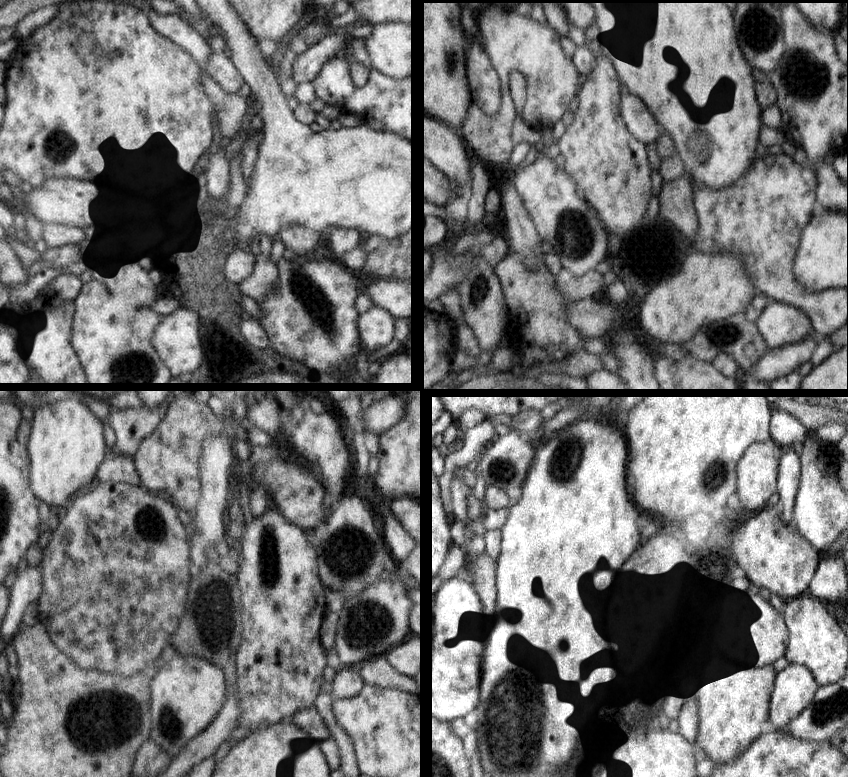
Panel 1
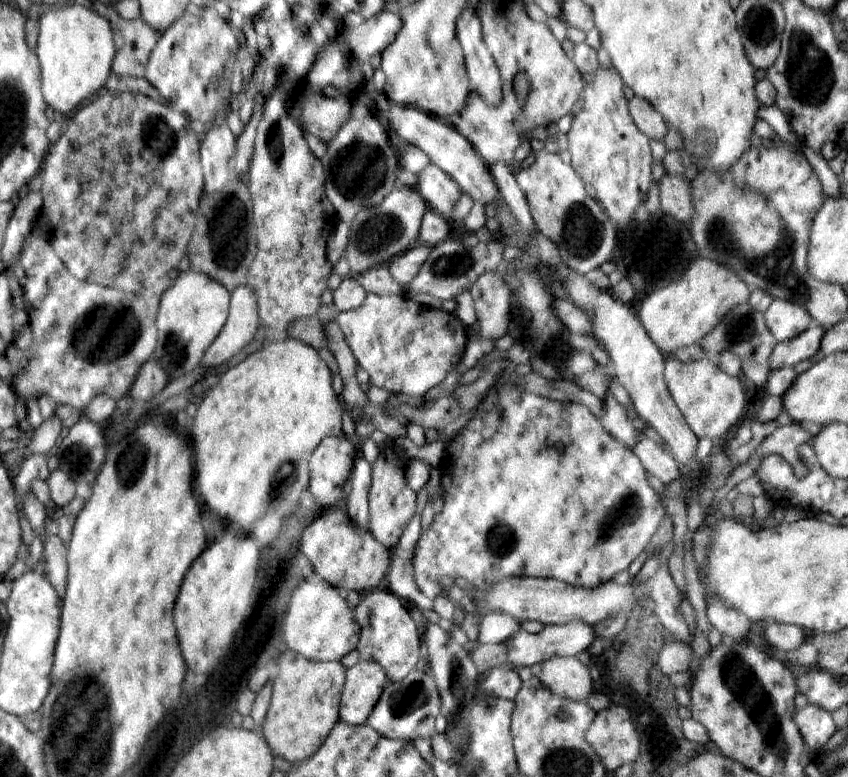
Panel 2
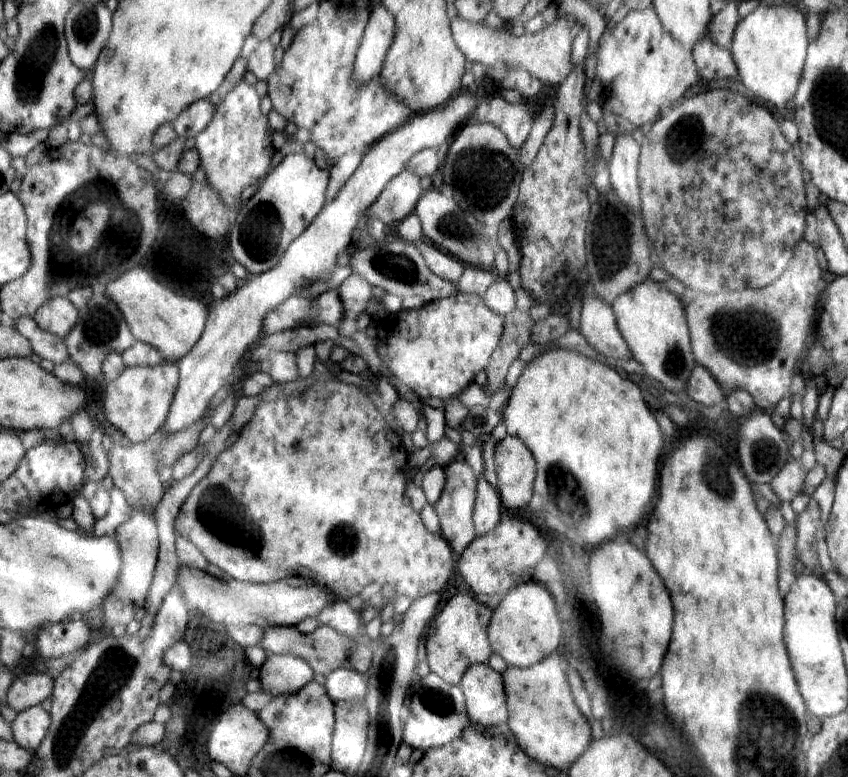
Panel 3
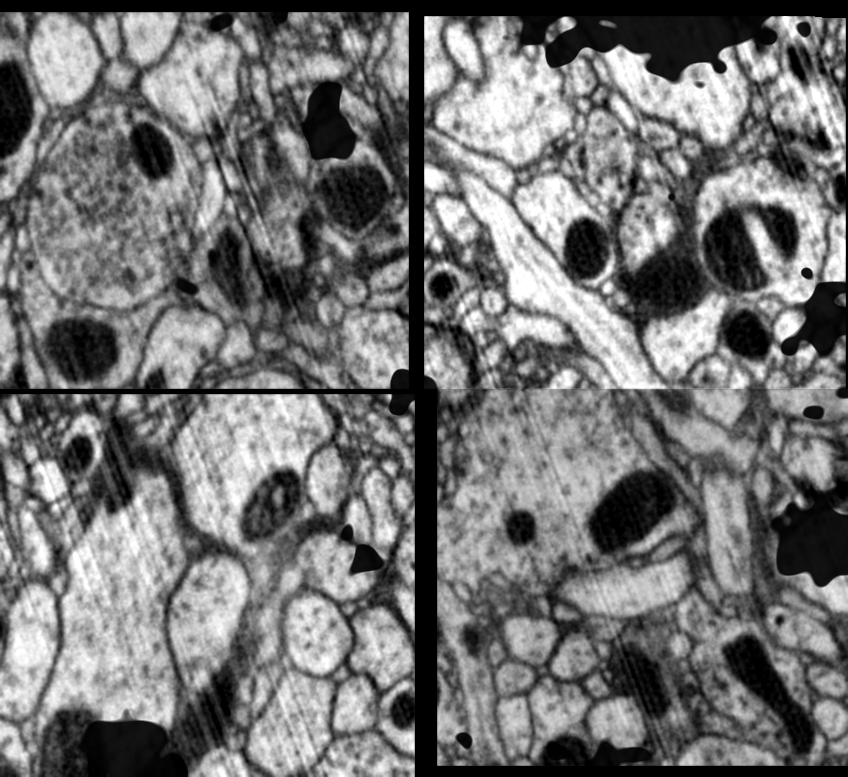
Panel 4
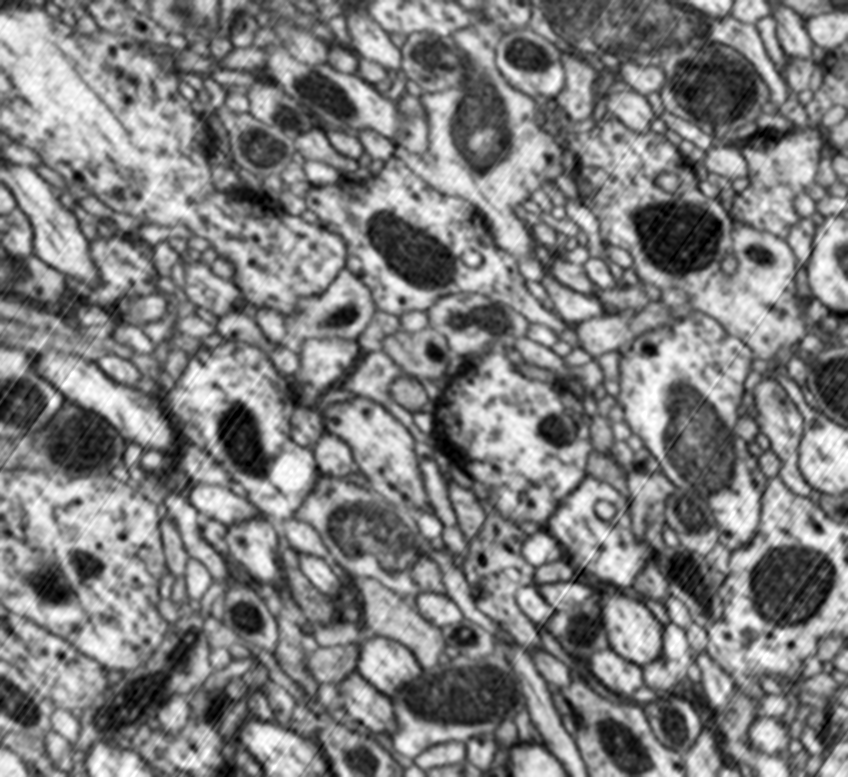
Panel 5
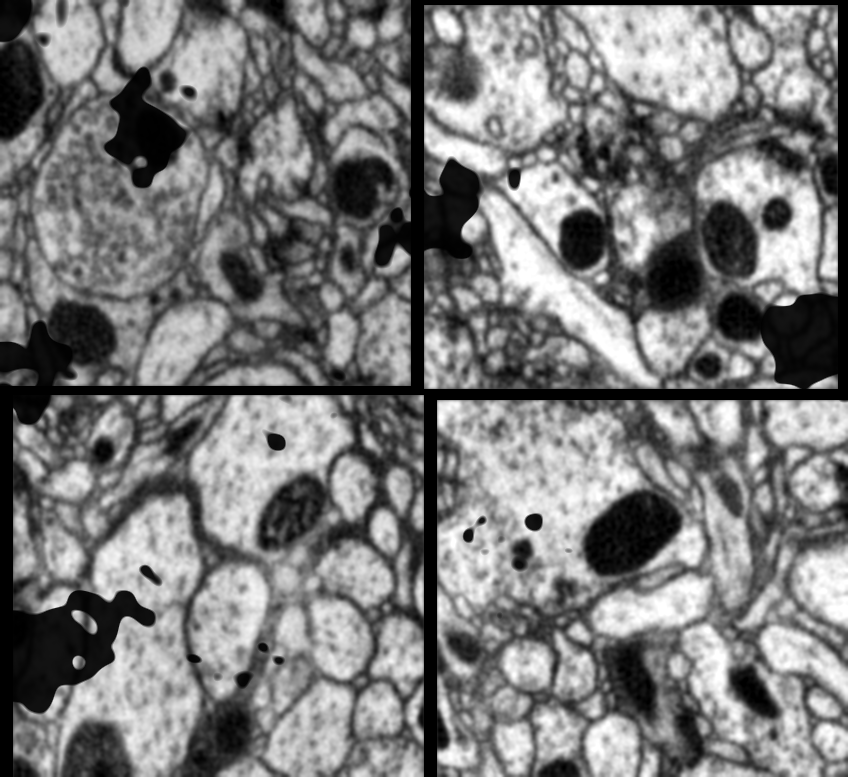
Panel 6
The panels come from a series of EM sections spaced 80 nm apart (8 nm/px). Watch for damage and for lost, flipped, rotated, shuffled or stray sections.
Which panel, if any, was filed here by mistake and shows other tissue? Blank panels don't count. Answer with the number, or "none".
5

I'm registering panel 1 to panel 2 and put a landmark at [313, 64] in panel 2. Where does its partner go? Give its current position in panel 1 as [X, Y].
[309, 454]

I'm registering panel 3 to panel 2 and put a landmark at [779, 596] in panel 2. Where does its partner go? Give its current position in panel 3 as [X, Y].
[68, 596]

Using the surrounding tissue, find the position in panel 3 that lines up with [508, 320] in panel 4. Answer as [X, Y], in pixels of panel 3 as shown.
[336, 305]

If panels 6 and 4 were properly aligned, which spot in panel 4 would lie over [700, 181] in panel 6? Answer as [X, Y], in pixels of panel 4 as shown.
[707, 191]

